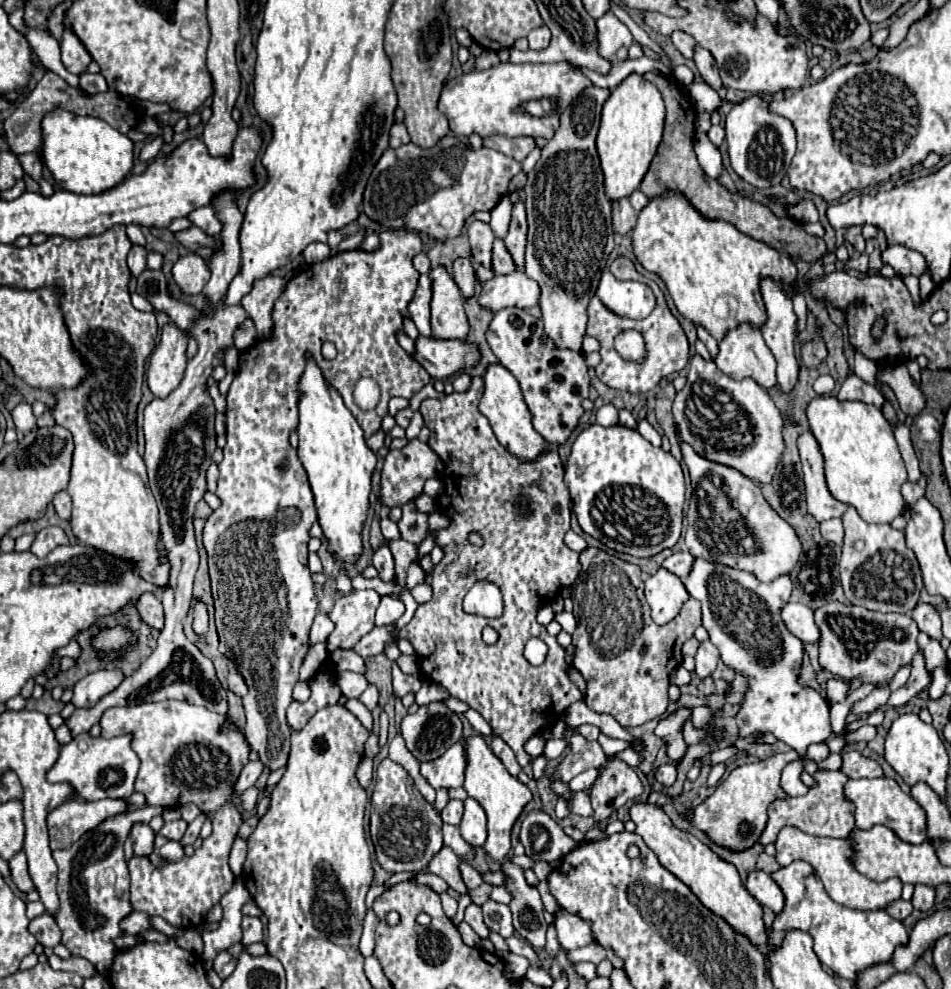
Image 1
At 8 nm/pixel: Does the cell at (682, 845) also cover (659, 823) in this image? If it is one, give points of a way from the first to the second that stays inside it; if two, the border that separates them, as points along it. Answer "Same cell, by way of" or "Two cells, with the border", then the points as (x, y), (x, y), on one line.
Same cell, by way of (668, 836)

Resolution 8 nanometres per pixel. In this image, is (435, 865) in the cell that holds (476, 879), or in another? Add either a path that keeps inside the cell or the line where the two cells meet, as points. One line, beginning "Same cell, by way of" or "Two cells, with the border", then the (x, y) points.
Two cells, with the border (461, 859), (459, 869), (463, 881), (465, 882), (465, 885), (467, 886), (468, 890)

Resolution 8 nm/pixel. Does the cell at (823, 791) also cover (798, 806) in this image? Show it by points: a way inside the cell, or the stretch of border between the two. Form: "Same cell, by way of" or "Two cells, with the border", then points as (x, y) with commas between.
Same cell, by way of (810, 800)

